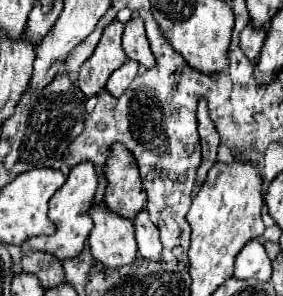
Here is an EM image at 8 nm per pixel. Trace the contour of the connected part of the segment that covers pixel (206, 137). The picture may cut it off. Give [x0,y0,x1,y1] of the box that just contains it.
[198,98,220,184]

